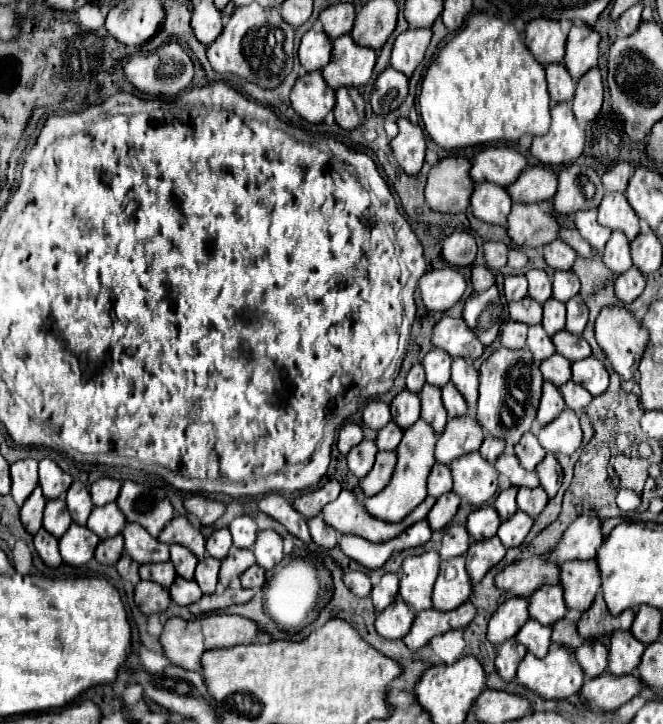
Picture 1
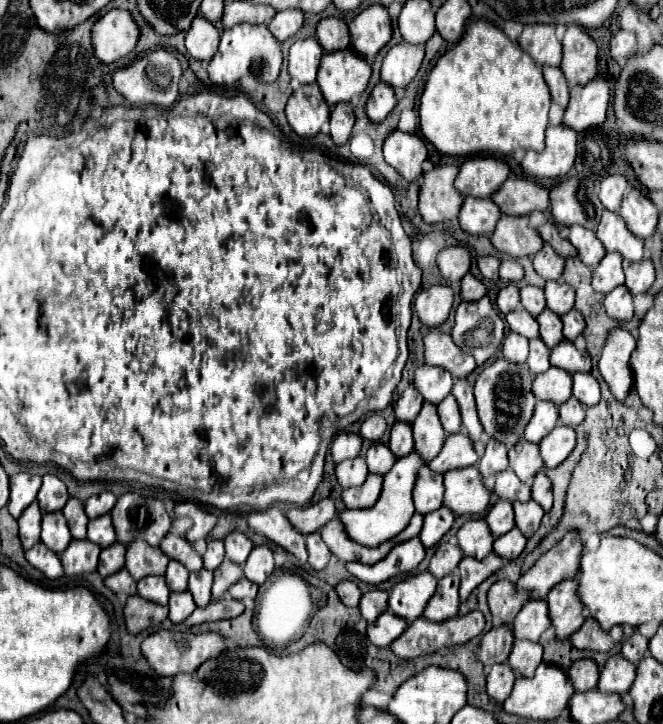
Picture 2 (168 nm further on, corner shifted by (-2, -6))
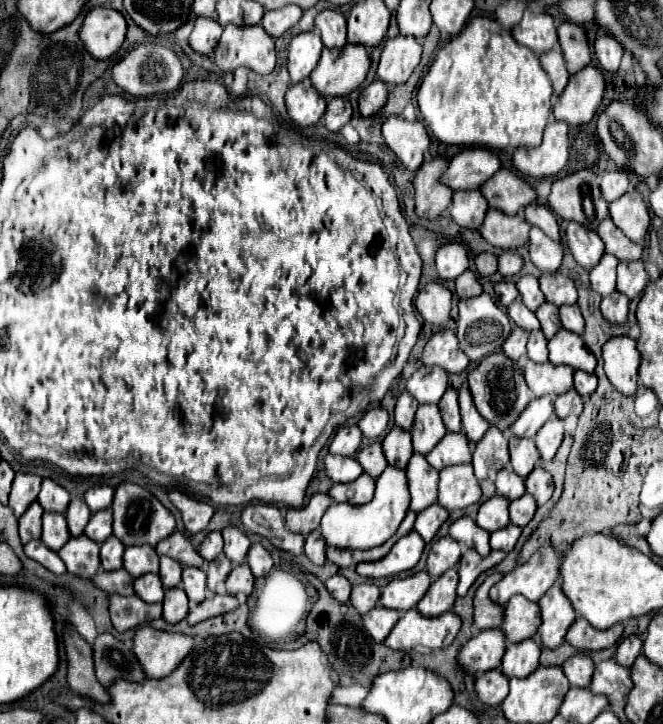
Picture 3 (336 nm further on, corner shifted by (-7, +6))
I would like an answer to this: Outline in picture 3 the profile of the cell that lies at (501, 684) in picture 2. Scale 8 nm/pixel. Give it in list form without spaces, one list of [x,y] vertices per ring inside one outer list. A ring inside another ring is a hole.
[[[499,668],[483,672],[477,678],[475,692],[477,692],[481,702],[485,702],[489,706],[497,706],[505,700],[507,692],[509,692],[509,678]]]

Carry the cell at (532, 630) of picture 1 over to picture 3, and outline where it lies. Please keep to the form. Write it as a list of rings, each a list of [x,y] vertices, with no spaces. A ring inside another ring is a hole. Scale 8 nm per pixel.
[[[527,638],[517,644],[507,644],[501,672],[505,672],[505,676],[509,678],[525,678],[539,666],[539,656],[541,646],[533,638]]]

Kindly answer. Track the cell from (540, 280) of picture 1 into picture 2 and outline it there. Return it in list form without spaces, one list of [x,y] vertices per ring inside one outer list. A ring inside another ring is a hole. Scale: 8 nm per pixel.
[[[522,286],[520,288],[520,304],[536,318],[546,308],[544,290],[536,288],[536,286]]]

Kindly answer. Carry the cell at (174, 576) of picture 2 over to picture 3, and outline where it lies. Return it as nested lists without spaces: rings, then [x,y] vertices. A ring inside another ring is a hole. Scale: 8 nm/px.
[[[161,556],[161,580],[165,588],[177,588],[181,584],[181,572],[183,566],[177,564],[177,560],[171,560],[169,556]]]

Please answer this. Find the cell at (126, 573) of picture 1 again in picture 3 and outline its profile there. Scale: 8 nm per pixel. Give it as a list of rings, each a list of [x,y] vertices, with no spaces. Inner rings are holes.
[[[125,568],[113,570],[113,572],[99,572],[93,576],[93,582],[97,588],[101,588],[109,594],[121,594],[121,596],[135,594],[133,592],[133,576],[129,572],[125,572]]]

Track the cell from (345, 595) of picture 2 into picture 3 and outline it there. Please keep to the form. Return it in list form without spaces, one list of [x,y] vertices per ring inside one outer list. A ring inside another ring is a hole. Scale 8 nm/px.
[[[335,574],[335,576],[331,576],[331,578],[325,582],[325,586],[329,588],[329,592],[333,592],[333,596],[335,596],[337,600],[341,600],[341,602],[349,602],[353,584],[351,584],[343,574]]]

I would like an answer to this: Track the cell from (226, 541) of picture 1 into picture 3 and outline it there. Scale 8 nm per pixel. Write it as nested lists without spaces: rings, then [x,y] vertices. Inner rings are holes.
[[[209,532],[207,538],[205,538],[205,542],[203,542],[201,548],[199,548],[199,554],[201,554],[207,562],[211,562],[211,560],[217,558],[221,552],[223,552],[223,536],[221,536],[221,532]]]

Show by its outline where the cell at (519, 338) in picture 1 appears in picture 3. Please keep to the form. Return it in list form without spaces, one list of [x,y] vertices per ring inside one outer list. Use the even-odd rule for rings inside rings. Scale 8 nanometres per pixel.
[[[515,326],[511,336],[505,340],[503,344],[503,352],[511,358],[511,360],[523,360],[525,354],[527,354],[527,340],[529,340],[529,332]]]

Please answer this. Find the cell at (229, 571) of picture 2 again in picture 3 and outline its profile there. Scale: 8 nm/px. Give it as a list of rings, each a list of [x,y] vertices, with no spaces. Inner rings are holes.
[[[225,554],[211,560],[211,564],[207,566],[207,590],[209,590],[209,594],[215,592],[217,582],[225,580],[231,570],[233,570],[233,562],[229,562],[229,558]]]

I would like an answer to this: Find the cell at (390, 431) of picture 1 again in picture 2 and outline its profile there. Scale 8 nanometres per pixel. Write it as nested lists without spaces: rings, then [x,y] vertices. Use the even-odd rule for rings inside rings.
[[[374,442],[370,446],[370,450],[366,452],[366,464],[368,464],[368,472],[370,474],[386,474],[392,466],[394,466],[396,458],[392,456],[390,448],[384,446],[382,442]]]

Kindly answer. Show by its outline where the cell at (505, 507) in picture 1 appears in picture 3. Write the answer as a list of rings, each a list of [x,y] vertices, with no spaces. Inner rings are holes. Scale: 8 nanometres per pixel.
[[[493,496],[481,504],[477,514],[477,524],[487,532],[495,532],[509,524],[509,500],[503,496]]]

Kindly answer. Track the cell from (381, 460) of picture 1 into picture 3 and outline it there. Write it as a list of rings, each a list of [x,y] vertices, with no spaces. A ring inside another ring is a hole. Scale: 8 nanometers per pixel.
[[[361,474],[357,480],[349,484],[333,484],[329,490],[329,496],[333,496],[335,502],[349,502],[349,504],[367,504],[373,498],[375,492],[375,478],[369,474]]]

